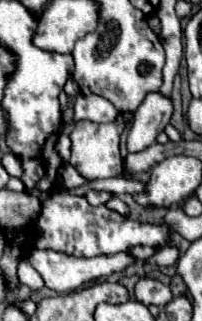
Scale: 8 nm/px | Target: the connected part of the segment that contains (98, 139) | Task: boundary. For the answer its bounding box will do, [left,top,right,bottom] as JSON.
[71,111,133,181]

